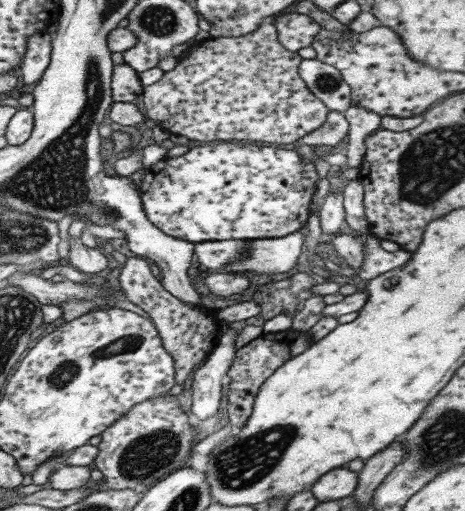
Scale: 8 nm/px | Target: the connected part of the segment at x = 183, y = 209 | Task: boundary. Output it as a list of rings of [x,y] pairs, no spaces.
[[[219,141],[205,143],[203,146],[191,147],[183,155],[177,157],[165,157],[158,160],[151,168],[144,169],[145,174],[141,178],[138,188],[140,203],[146,219],[156,226],[161,232],[174,239],[181,239],[190,243],[220,241],[220,240],[253,240],[266,239],[269,237],[287,236],[289,233],[298,231],[304,226],[311,203],[311,195],[315,190],[318,176],[315,166],[307,158],[301,157],[297,152],[289,149],[281,149],[268,146],[257,146],[248,141]]]

